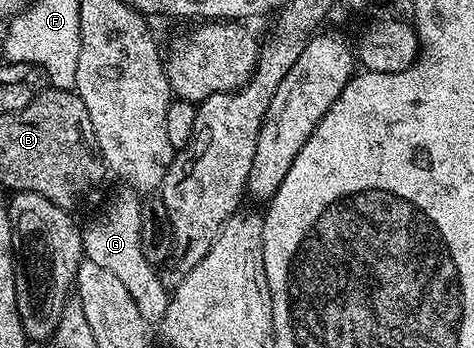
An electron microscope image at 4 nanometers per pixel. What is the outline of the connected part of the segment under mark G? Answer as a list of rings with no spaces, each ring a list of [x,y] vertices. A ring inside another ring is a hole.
[[[128,185],[111,197],[102,213],[95,219],[94,225],[83,230],[83,247],[87,262],[108,269],[114,277],[124,284],[124,289],[132,296],[136,309],[147,326],[161,324],[167,313],[169,290],[165,289],[159,275],[146,257],[142,242],[144,224],[142,224],[142,207],[139,194]]]

